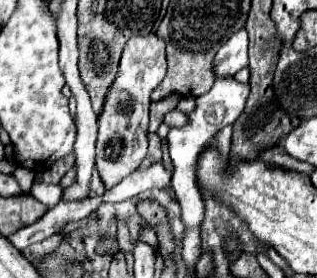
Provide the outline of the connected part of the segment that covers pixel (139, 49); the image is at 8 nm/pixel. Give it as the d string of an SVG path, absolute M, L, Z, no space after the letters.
M156 34L134 36L126 42L120 72L110 86L102 112L98 116L98 142L96 142L96 168L106 190L114 188L130 176L146 158L148 152L148 132L146 122L150 118L150 94L158 88L166 74L166 54L164 42Z

